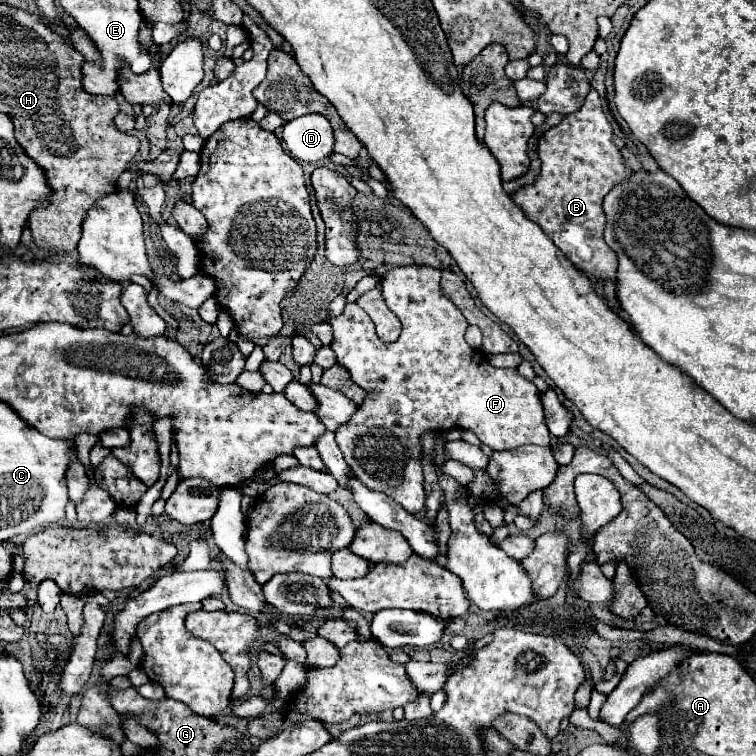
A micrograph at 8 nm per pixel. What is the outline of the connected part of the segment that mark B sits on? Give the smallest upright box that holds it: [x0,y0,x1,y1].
[512,89,634,283]

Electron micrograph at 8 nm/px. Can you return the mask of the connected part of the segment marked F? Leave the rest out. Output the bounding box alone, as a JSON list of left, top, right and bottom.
[328,265,550,515]

